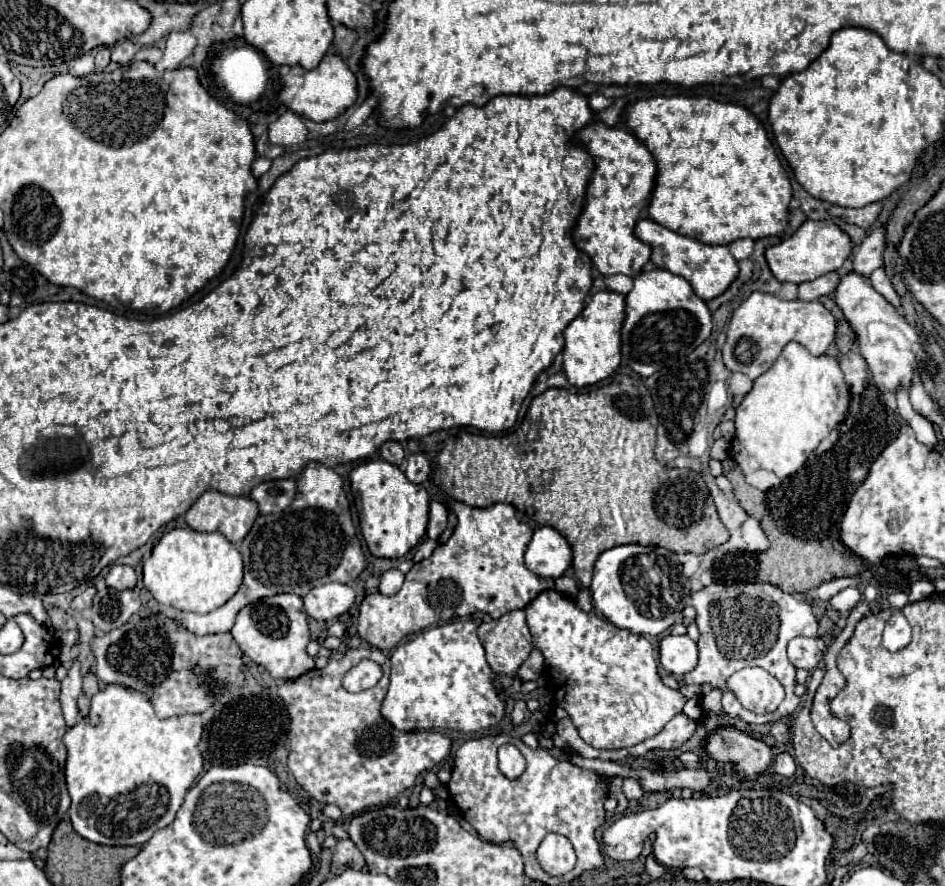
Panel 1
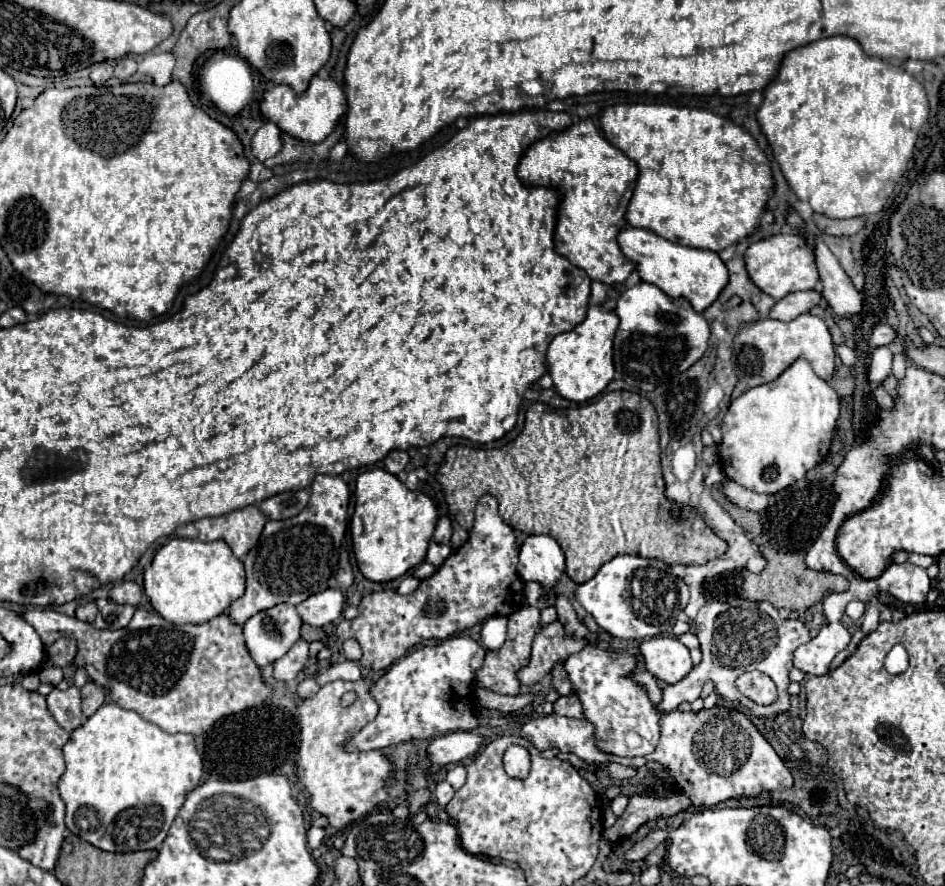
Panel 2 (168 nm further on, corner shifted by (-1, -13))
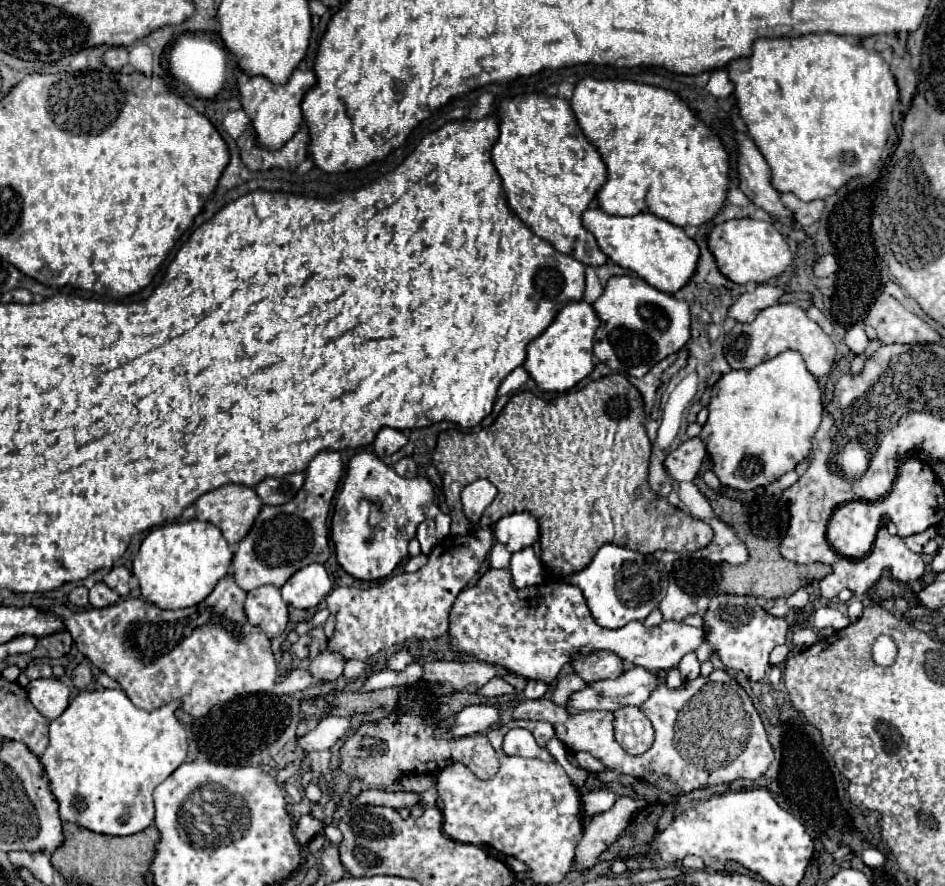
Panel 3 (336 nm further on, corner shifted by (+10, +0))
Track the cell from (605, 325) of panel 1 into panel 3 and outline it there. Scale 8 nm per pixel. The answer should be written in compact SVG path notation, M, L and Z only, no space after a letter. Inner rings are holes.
M584 300L570 302L556 314L552 324L528 344L526 348L528 356L526 356L524 368L534 378L540 390L566 392L594 370L592 346L594 346L594 334L598 326L600 326L600 318L592 304Z

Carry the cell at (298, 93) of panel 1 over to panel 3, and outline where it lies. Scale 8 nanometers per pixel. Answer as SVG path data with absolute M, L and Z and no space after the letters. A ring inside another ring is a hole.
M296 68L294 74L286 84L274 84L266 76L252 76L246 84L240 84L240 96L242 96L242 108L252 120L252 126L256 128L258 142L270 150L278 150L282 144L286 144L302 126L304 114L302 114L302 100L316 86L316 74L312 70L300 70Z

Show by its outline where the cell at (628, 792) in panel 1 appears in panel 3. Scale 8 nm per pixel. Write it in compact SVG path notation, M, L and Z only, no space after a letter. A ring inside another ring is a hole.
M594 790L594 792L588 792L582 796L582 802L584 802L584 816L594 816L594 814L600 814L600 812L606 812L612 808L616 800L616 794L612 790Z

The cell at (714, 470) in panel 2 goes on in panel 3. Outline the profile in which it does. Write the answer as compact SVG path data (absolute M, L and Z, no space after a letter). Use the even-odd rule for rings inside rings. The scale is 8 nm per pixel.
M692 438L684 444L680 444L664 462L664 466L668 468L668 474L678 480L678 482L684 482L684 480L694 480L700 466L702 466L702 460L706 456L706 448L702 444L700 438Z

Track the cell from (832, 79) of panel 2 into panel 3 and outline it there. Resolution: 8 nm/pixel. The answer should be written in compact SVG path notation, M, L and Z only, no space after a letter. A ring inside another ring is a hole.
M816 32L792 38L758 38L748 58L730 62L734 98L748 134L772 170L778 192L792 192L804 202L826 200L844 182L870 176L880 162L892 128L892 112L900 102L900 88L888 62L874 50L848 42L832 32Z

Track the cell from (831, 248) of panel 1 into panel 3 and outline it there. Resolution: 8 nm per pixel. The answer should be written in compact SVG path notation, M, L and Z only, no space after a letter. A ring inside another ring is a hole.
M752 218L728 220L724 224L714 226L714 230L708 236L708 246L718 262L720 272L736 284L764 284L768 280L794 272L794 256L790 252L790 246L772 222Z

